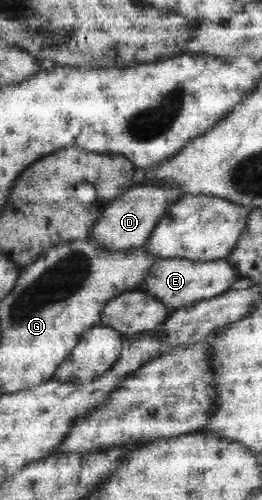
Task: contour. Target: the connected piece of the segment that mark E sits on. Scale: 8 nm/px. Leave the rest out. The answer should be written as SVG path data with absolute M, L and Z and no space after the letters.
M187 258L158 259L149 270L149 276L141 282L140 289L155 296L168 309L176 310L227 293L242 277L239 269L229 261L229 258L214 261L193 261Z

